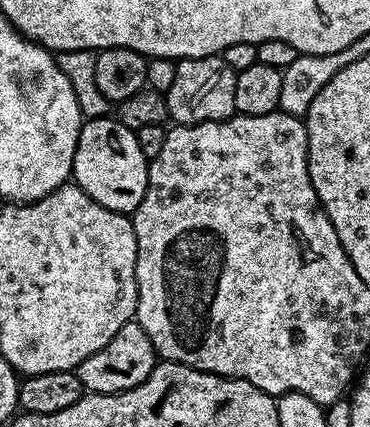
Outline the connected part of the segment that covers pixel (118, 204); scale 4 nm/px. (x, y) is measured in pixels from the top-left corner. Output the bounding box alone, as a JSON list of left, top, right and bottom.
[72,116,149,216]

